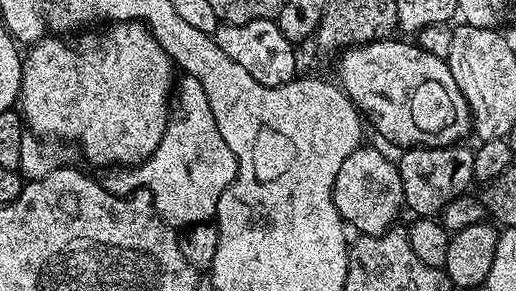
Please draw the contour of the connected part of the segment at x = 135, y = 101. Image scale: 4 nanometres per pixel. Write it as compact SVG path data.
M119 21L117 23L107 24L97 31L82 31L77 35L51 35L43 37L42 40L36 41L33 45L29 46L22 63L20 112L24 118L25 128L33 136L39 139L57 139L62 143L75 141L82 148L83 155L94 165L137 167L154 154L166 130L166 123L172 116L172 86L176 81L174 73L176 74L174 62L170 60L170 57L164 51L164 47L160 47L158 40L150 34L149 29L141 21Z

